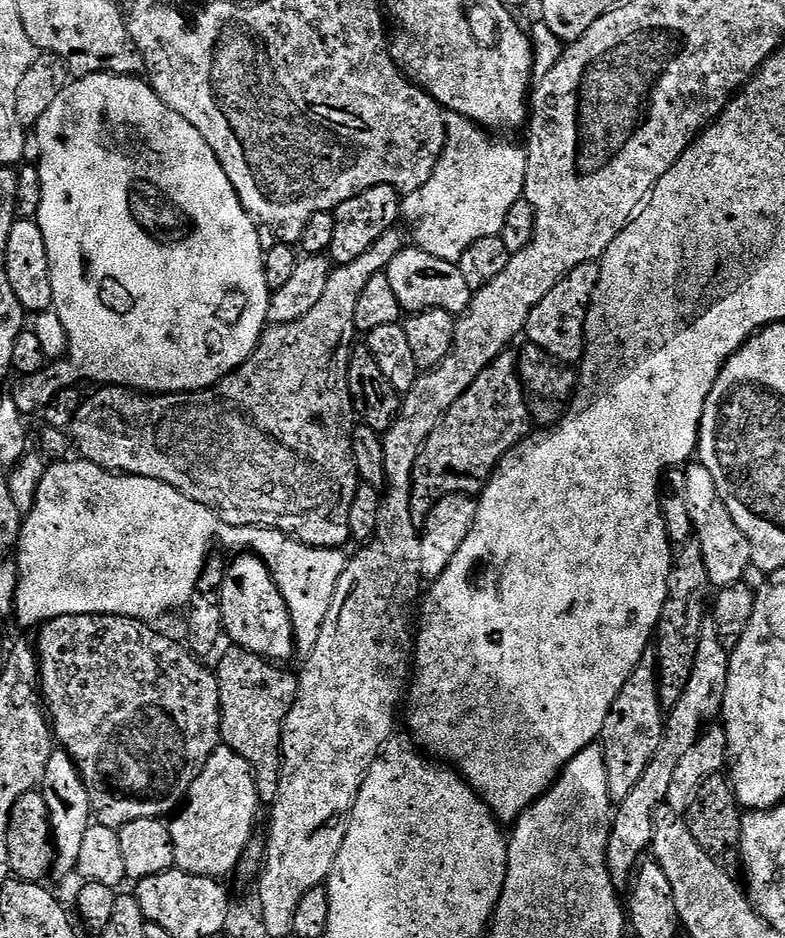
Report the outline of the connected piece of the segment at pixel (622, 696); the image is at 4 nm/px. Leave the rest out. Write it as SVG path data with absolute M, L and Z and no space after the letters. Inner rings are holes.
M650 646L642 654L634 674L626 678L626 684L614 698L614 706L610 706L610 714L606 714L606 722L600 731L598 743L604 749L606 786L613 805L619 806L630 795L630 790L634 790L638 778L646 774L646 766L650 766L664 737L665 723L666 709L658 698L656 650Z

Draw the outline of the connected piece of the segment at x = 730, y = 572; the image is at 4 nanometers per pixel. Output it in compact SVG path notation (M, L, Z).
M699 462L689 463L683 472L684 504L688 507L688 516L692 519L693 526L696 527L694 536L700 541L709 585L722 589L731 584L741 583L747 577L744 575L752 568L750 542L742 534L742 530L738 530L734 518L726 510L716 489L714 474L710 474L710 470L706 470L706 466Z

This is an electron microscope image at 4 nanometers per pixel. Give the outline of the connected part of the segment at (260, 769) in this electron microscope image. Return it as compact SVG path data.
M229 647L228 653L220 657L214 671L220 687L220 739L233 748L246 762L250 762L256 779L256 794L265 805L271 806L280 789L280 735L286 718L296 701L297 677L287 672L287 667L271 660L264 660L244 648Z

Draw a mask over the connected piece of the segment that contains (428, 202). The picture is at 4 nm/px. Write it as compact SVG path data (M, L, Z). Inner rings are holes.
M455 114L447 117L448 137L444 143L442 154L434 166L434 174L418 190L407 193L402 200L402 220L412 227L415 247L426 254L434 254L434 258L442 258L451 264L457 263L462 254L478 238L490 238L500 235L506 222L506 214L510 214L510 206L521 200L526 186L526 162L528 153L523 147L511 144L508 140L495 140L480 125L465 116Z

